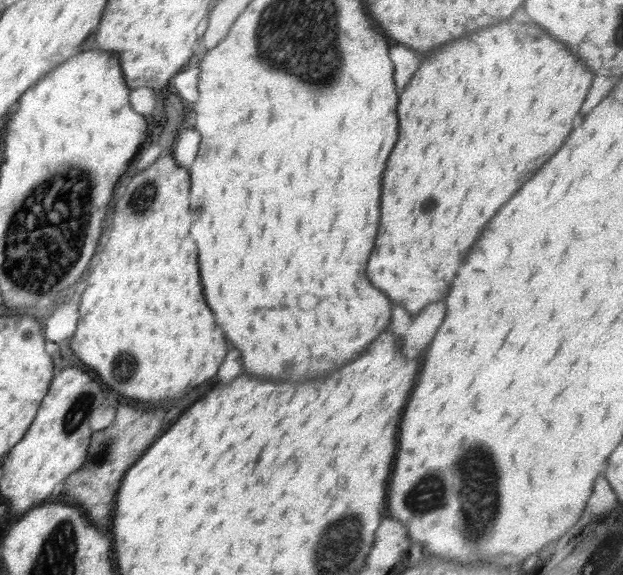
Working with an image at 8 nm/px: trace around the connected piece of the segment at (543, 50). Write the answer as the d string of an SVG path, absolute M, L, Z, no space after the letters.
M512 17L506 21L496 23L494 27L484 27L478 29L466 37L460 37L456 41L450 41L438 49L434 49L430 55L424 57L424 63L418 67L418 71L412 75L410 83L406 85L404 93L400 95L398 101L398 127L400 127L400 137L398 143L388 159L386 165L386 173L384 173L384 185L382 185L382 193L380 199L380 229L378 229L378 239L376 239L376 247L372 249L370 261L368 261L368 277L372 281L374 287L382 289L390 299L394 302L402 304L406 307L412 317L416 317L416 313L420 311L432 301L442 299L448 289L450 289L450 281L454 279L454 273L460 267L462 257L468 253L470 245L476 241L476 237L480 235L482 227L490 221L490 217L498 212L502 207L502 203L508 202L508 199L532 177L534 171L538 171L548 157L552 157L560 145L564 143L564 139L568 137L568 133L572 131L572 119L578 119L578 111L582 109L582 104L588 95L590 83L594 79L592 73L588 73L590 69L584 65L584 61L580 56L576 56L566 42L554 39L552 35L542 29L542 26L529 22L516 22Z

